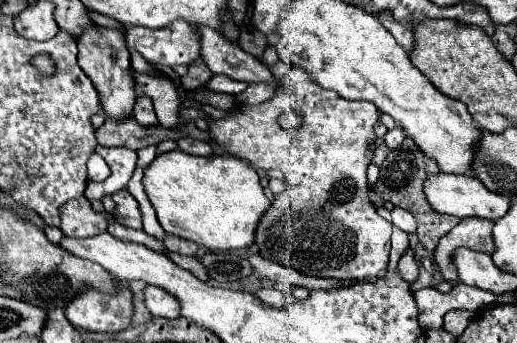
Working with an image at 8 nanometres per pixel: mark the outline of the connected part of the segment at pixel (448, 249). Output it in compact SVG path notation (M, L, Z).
M466 218L466 220L460 220L460 224L454 230L450 230L450 234L440 238L440 244L434 252L434 260L446 282L458 280L458 270L454 270L454 262L452 262L454 250L466 246L470 250L482 250L488 254L494 252L492 226L494 222L490 220Z

